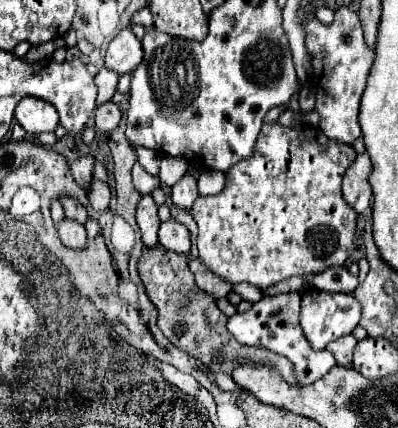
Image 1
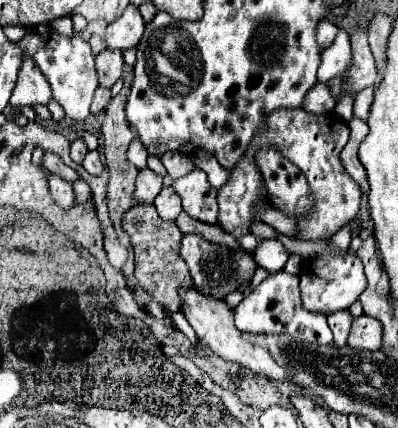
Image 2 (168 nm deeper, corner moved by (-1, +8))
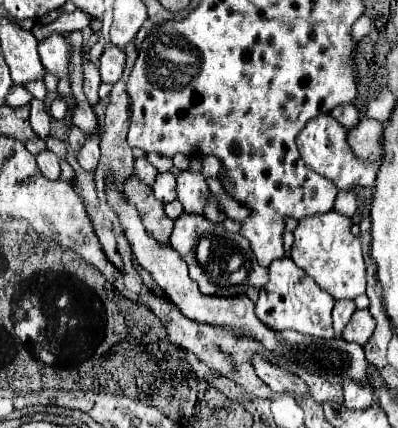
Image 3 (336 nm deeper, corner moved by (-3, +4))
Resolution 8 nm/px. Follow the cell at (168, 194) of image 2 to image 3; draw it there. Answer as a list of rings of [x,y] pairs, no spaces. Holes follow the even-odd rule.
[[[172,172],[166,174],[158,174],[156,182],[152,186],[156,200],[160,200],[162,204],[170,204],[176,200],[176,178]]]

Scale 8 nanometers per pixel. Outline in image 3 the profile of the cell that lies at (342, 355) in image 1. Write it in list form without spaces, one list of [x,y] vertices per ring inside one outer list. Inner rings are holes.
[[[338,300],[334,304],[334,312],[332,312],[332,318],[334,318],[334,336],[336,338],[342,338],[342,332],[346,328],[346,324],[350,322],[352,314],[356,312],[356,306],[352,300]]]

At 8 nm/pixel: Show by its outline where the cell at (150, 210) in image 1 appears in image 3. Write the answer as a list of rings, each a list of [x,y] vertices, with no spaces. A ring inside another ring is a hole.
[[[144,156],[144,158],[138,158],[138,160],[136,160],[134,174],[136,174],[144,184],[152,186],[152,184],[156,182],[156,174],[158,174],[158,170],[156,170],[152,164],[148,164],[148,160],[146,160],[146,156]]]

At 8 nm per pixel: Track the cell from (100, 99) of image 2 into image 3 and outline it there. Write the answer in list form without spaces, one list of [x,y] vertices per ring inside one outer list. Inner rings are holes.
[[[93,34],[93,38],[90,38],[87,44],[82,45],[81,58],[82,68],[84,68],[84,94],[90,102],[90,106],[96,106],[98,104],[98,88],[102,84],[100,80],[100,72],[98,72],[98,66],[94,62],[90,62],[88,59],[88,52],[98,40],[99,35]]]

